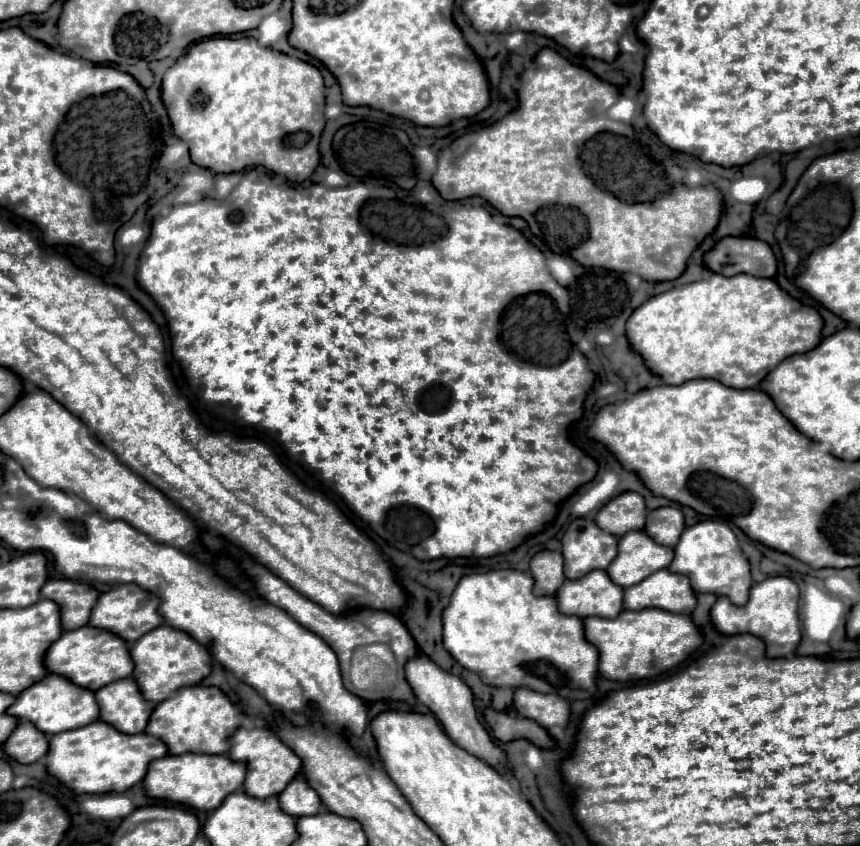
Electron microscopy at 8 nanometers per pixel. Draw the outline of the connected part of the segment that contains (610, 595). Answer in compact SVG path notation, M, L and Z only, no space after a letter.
M591 571L581 579L567 579L555 595L557 607L565 615L617 617L623 611L623 589L617 587L605 571Z

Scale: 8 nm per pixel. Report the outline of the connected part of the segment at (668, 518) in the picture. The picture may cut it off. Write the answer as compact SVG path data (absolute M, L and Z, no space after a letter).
M659 507L649 511L645 521L645 533L667 547L675 547L681 531L685 529L683 513L677 507Z

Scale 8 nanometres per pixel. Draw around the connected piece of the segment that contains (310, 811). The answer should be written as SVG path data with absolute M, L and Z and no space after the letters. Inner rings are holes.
M297 775L281 795L277 795L281 811L285 811L291 817L303 817L303 815L317 815L321 811L319 795L307 785L305 777Z

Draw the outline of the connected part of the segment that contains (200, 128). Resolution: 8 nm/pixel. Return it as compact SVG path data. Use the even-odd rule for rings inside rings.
M215 37L215 39L205 39L201 43L195 43L187 51L187 55L183 59L179 59L177 63L173 63L165 71L163 81L161 81L161 101L163 101L165 109L167 109L173 135L189 145L191 161L195 165L199 165L199 167L205 167L205 169L213 171L213 173L233 173L233 171L241 171L241 169L251 167L251 165L261 165L261 167L265 167L265 169L269 169L273 173L285 175L289 181L301 183L319 165L319 137L321 137L321 131L325 127L325 119L323 119L325 95L323 95L323 77L321 77L319 69L313 67L313 65L309 65L309 63L305 63L305 61L299 61L295 57L289 57L285 53L265 49L265 47L257 45L257 41L253 37L241 37L241 39Z

